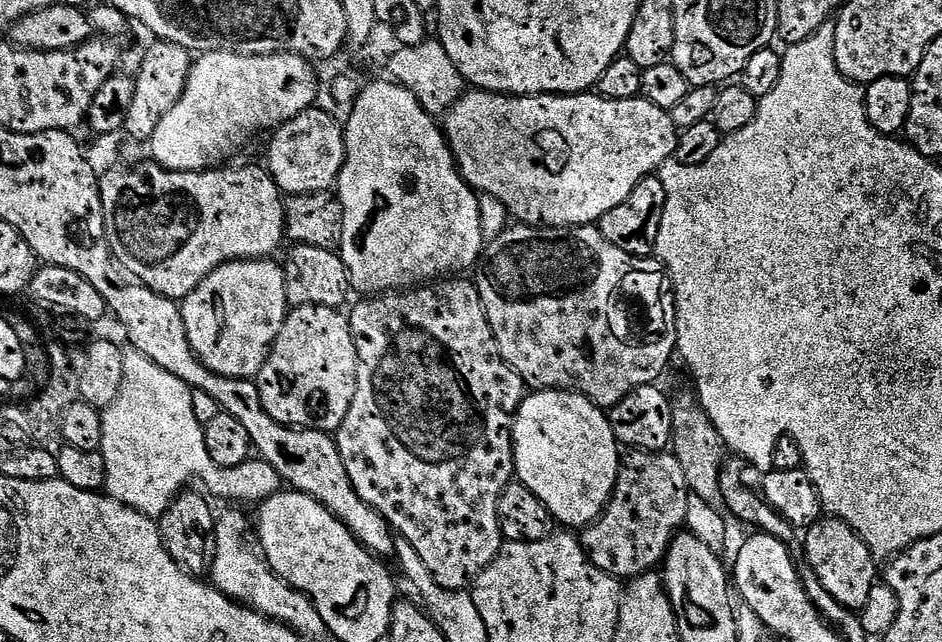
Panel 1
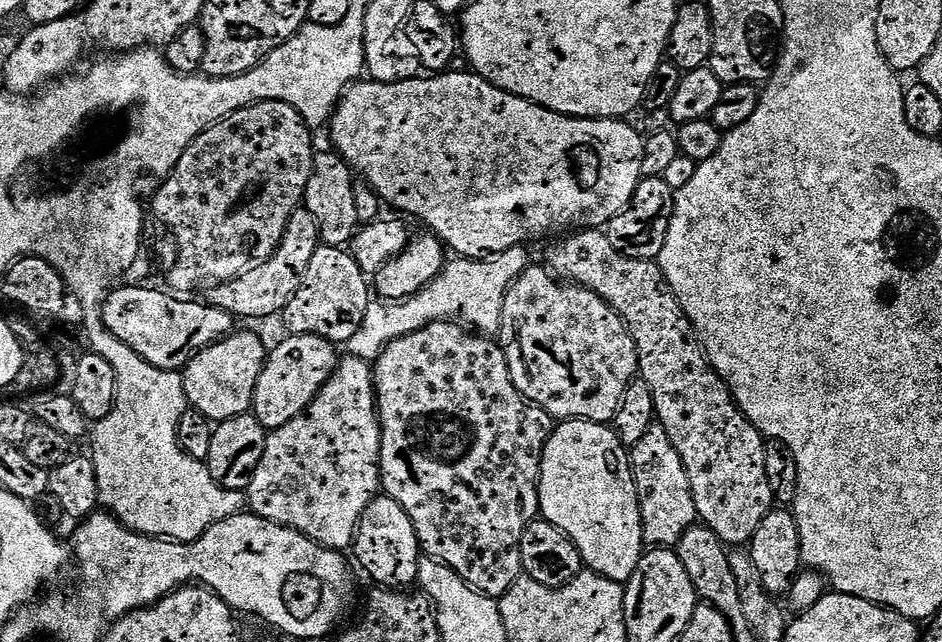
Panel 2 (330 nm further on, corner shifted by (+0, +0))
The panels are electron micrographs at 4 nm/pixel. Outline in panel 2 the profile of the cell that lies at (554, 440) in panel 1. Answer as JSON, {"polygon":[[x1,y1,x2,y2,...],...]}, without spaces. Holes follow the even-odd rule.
{"polygon":[[565,420,552,432,540,456,539,515,568,539,584,559,583,567,608,580,627,585,644,544,640,506,631,491,620,489,622,460,616,457,616,436,608,424]]}

